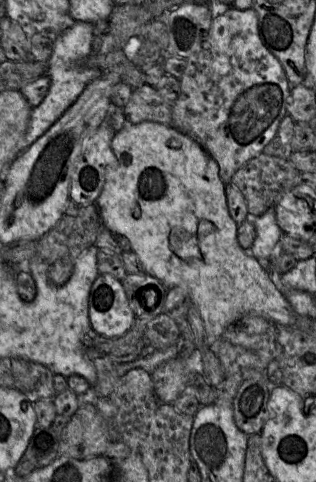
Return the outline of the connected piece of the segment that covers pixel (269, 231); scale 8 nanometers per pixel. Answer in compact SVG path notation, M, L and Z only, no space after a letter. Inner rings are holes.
M274 207L269 208L260 216L250 218L255 227L256 235L250 249L244 251L249 251L250 254L257 260L269 260L273 254L274 248L278 245L281 237L284 235L283 231L277 224Z

